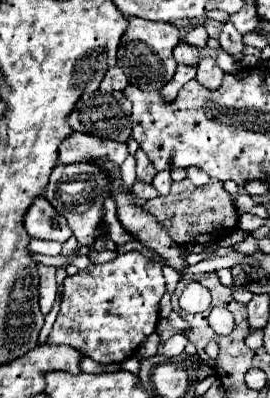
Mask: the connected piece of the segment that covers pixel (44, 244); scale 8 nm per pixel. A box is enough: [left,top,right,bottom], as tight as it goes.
[30,239,62,255]

